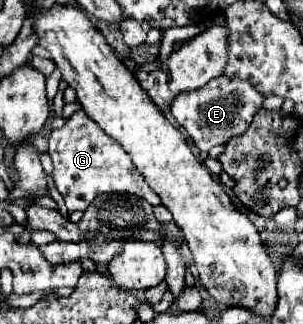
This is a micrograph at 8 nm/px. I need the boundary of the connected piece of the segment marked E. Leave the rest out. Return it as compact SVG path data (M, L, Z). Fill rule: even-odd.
M220 76L210 80L204 88L178 94L170 104L170 114L178 122L178 126L182 126L190 134L194 146L202 152L208 152L210 148L226 144L230 138L244 134L262 104L264 96L260 96L260 92L256 92L256 88L248 84L248 80L228 80L228 76Z

